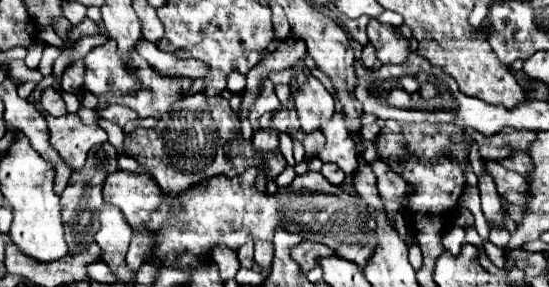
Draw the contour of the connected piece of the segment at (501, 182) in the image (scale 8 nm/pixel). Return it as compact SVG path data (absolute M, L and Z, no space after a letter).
M485 160L485 168L487 168L487 174L493 176L499 196L519 206L525 206L529 202L529 184L525 176L505 170L499 162L493 162L493 160Z

